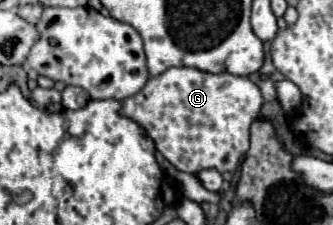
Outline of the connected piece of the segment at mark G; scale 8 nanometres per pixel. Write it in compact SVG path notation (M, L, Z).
M168 68L160 76L148 80L148 84L136 96L120 102L120 114L140 124L154 140L156 150L174 164L180 172L198 172L202 168L218 168L218 172L234 172L240 158L250 146L250 124L258 118L262 106L262 94L254 82L244 76L228 72L210 74L196 68Z

